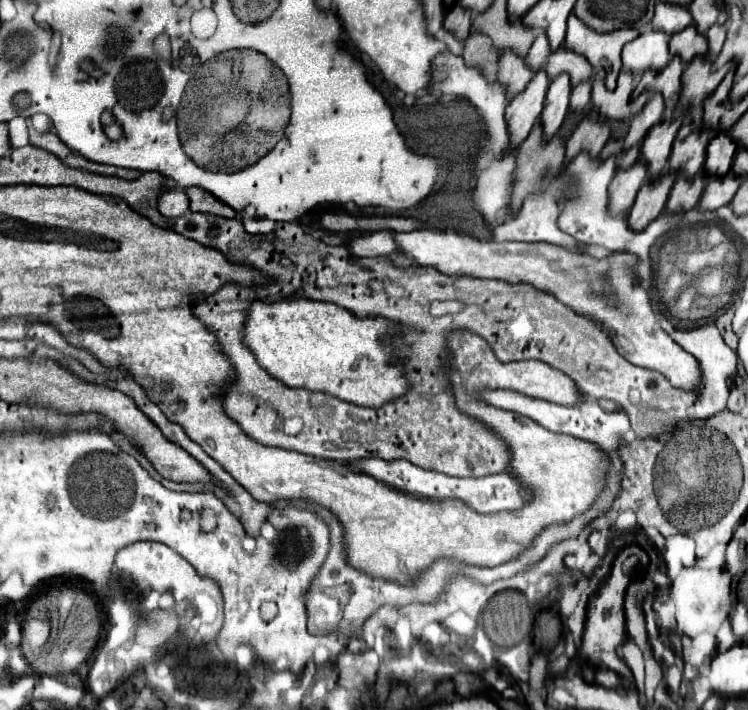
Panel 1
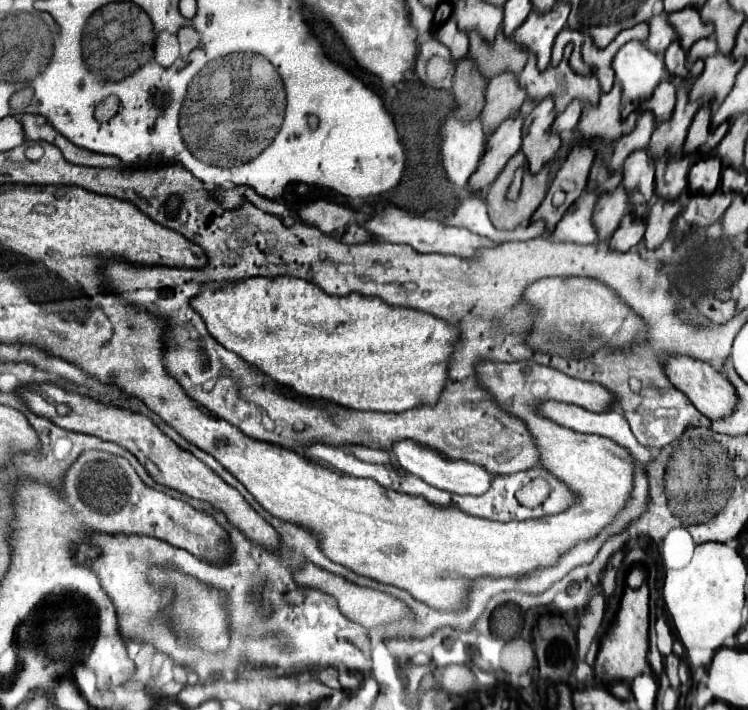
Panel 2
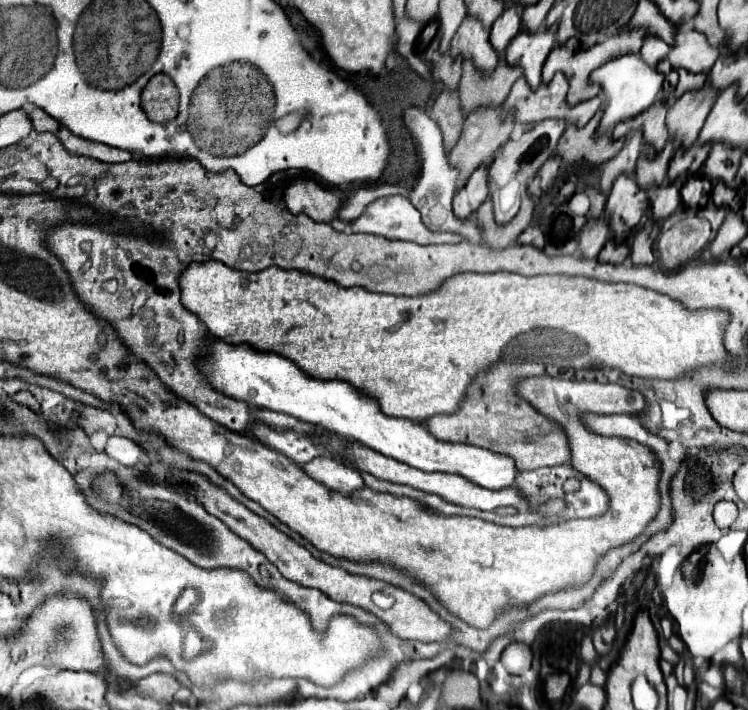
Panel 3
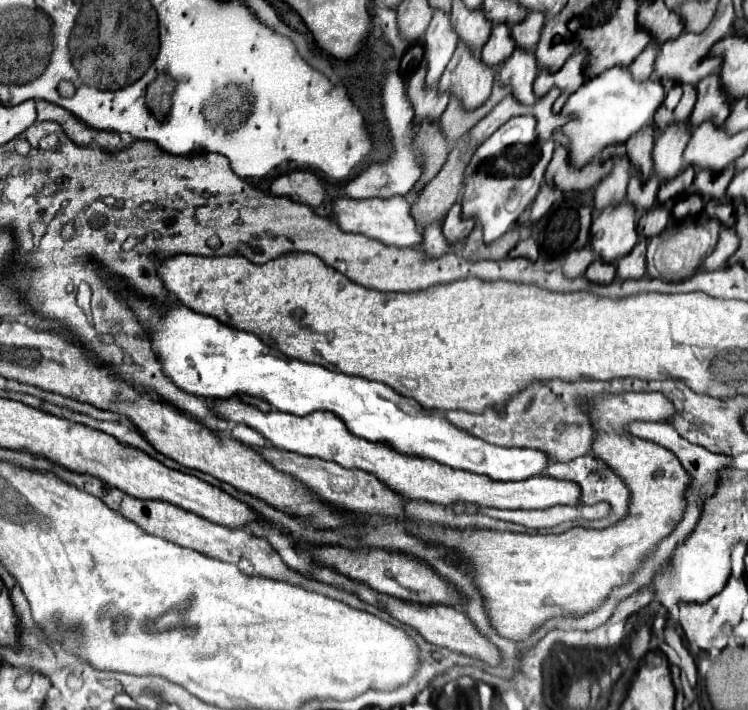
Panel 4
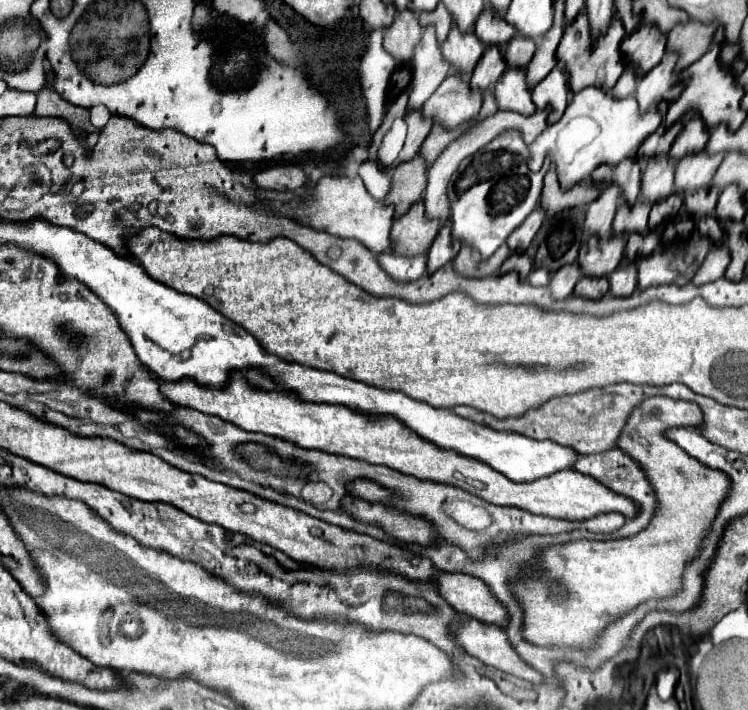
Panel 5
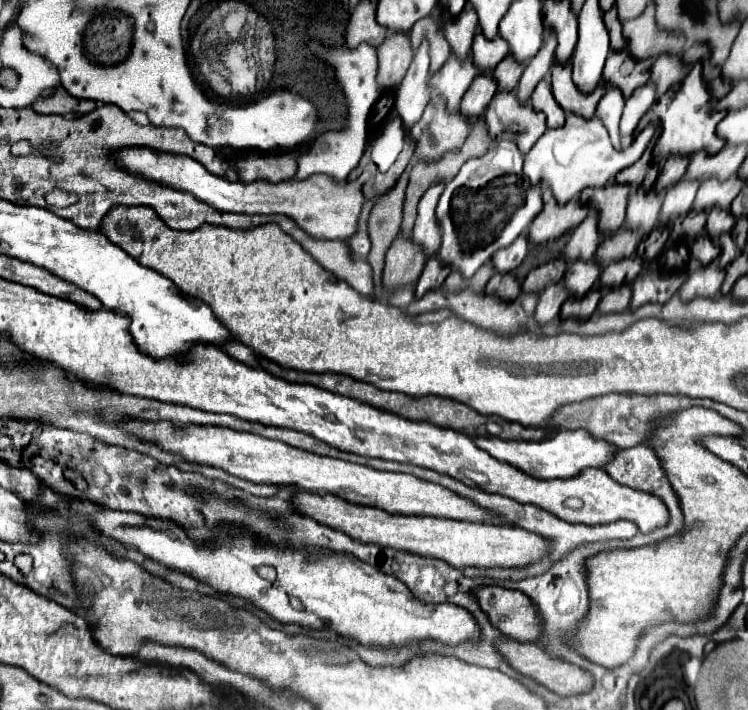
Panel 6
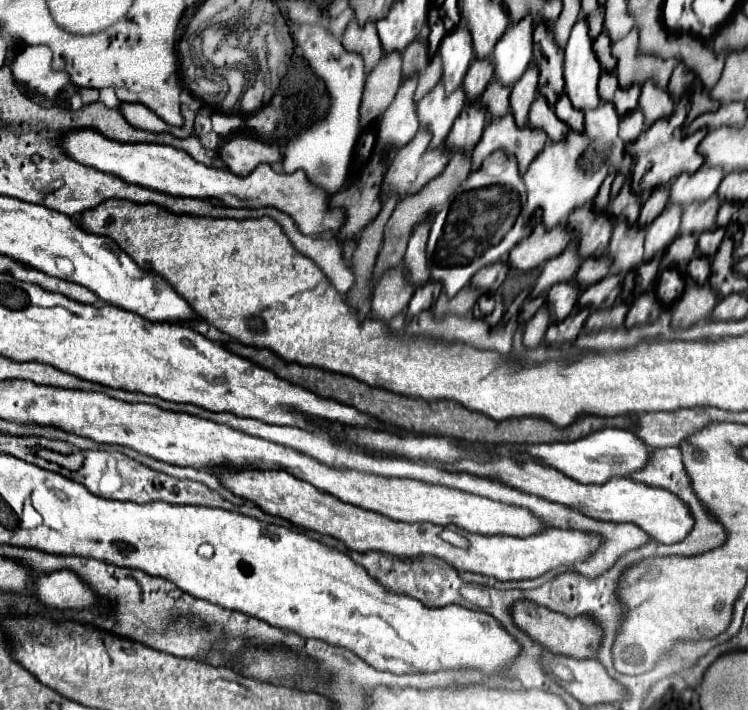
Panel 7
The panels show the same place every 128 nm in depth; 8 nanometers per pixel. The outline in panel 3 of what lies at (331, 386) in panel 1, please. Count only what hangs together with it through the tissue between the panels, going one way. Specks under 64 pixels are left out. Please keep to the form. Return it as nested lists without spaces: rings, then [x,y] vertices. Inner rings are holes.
[[[208,260],[202,264],[190,264],[182,276],[180,276],[180,290],[182,290],[182,304],[184,308],[188,308],[192,314],[196,314],[208,328],[208,332],[212,336],[216,336],[218,340],[224,340],[228,344],[252,344],[254,348],[260,348],[262,352],[276,352],[278,356],[284,356],[292,362],[298,364],[300,370],[308,372],[308,376],[316,376],[322,380],[344,380],[348,384],[352,384],[356,390],[364,392],[366,396],[374,398],[380,404],[380,410],[386,416],[392,418],[408,418],[408,420],[428,420],[436,414],[450,414],[458,408],[462,396],[466,394],[466,388],[470,384],[470,380],[480,372],[486,370],[486,366],[494,360],[500,358],[500,352],[512,342],[516,340],[520,334],[528,334],[534,330],[558,330],[558,332],[566,332],[572,334],[580,340],[584,340],[586,344],[586,352],[580,354],[578,358],[574,358],[574,362],[562,362],[562,368],[618,368],[630,376],[638,376],[638,378],[664,378],[664,380],[674,380],[680,378],[688,372],[692,372],[694,368],[706,366],[706,364],[720,364],[724,362],[728,356],[724,352],[724,342],[722,342],[722,330],[724,324],[728,320],[728,314],[722,310],[688,310],[684,308],[680,302],[676,300],[668,300],[668,296],[640,288],[640,286],[632,286],[632,284],[608,284],[608,282],[600,282],[600,280],[592,280],[586,276],[520,276],[520,274],[508,274],[508,272],[494,272],[494,274],[458,274],[452,276],[450,280],[444,282],[444,286],[436,292],[424,294],[424,296],[392,296],[392,294],[376,294],[376,292],[368,292],[364,288],[342,288],[330,280],[312,276],[312,274],[304,274],[298,270],[280,270],[278,266],[270,266],[262,272],[240,272],[240,270],[232,270],[228,266],[224,266],[222,262],[216,260]]]

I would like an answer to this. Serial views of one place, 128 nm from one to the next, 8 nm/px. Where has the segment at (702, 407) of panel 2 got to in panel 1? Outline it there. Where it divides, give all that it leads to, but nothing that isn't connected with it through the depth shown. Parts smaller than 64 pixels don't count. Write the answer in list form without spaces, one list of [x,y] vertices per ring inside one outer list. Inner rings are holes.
[[[428,228],[394,234],[394,240],[402,248],[402,252],[406,256],[410,256],[416,264],[426,266],[426,268],[436,268],[438,272],[444,272],[448,276],[472,276],[472,278],[482,278],[482,280],[504,280],[508,284],[520,284],[520,282],[532,284],[534,288],[538,288],[542,292],[556,296],[556,300],[560,300],[564,306],[572,308],[574,312],[580,312],[582,316],[596,320],[596,324],[600,324],[600,328],[604,328],[606,334],[612,336],[612,344],[628,362],[664,374],[676,388],[694,390],[700,384],[700,368],[698,368],[696,358],[690,356],[688,352],[684,352],[660,328],[658,318],[654,316],[654,312],[650,308],[648,292],[636,284],[636,276],[634,276],[636,258],[632,254],[610,254],[608,258],[596,260],[588,254],[568,252],[568,250],[564,250],[560,246],[552,246],[552,244],[524,244],[524,242],[496,242],[496,240],[480,242],[466,234],[438,232],[438,230],[428,230]]]

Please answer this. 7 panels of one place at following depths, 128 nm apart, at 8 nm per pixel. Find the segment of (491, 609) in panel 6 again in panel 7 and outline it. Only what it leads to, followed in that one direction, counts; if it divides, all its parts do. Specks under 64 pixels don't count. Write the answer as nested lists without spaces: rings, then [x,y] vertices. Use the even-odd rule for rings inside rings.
[[[516,600],[510,608],[510,616],[514,624],[526,632],[536,644],[548,648],[552,654],[562,654],[562,656],[574,656],[574,658],[594,658],[600,646],[600,628],[586,616],[578,618],[568,618],[564,614],[556,614],[544,606],[538,606],[530,600]]]

